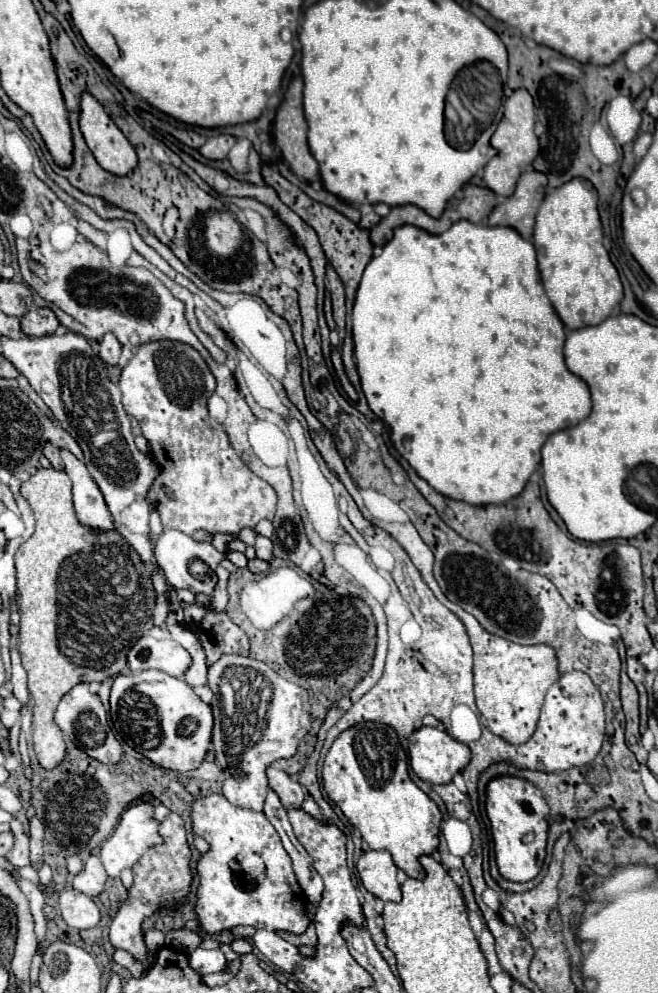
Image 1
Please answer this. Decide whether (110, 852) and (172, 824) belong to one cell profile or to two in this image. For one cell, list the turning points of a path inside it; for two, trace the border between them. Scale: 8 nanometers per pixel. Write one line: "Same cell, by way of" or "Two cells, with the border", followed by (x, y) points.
Two cells, with the border (132, 870), (133, 865), (135, 865), (135, 863), (137, 863), (137, 861), (152, 846), (162, 843), (162, 837), (158, 834), (160, 820)

